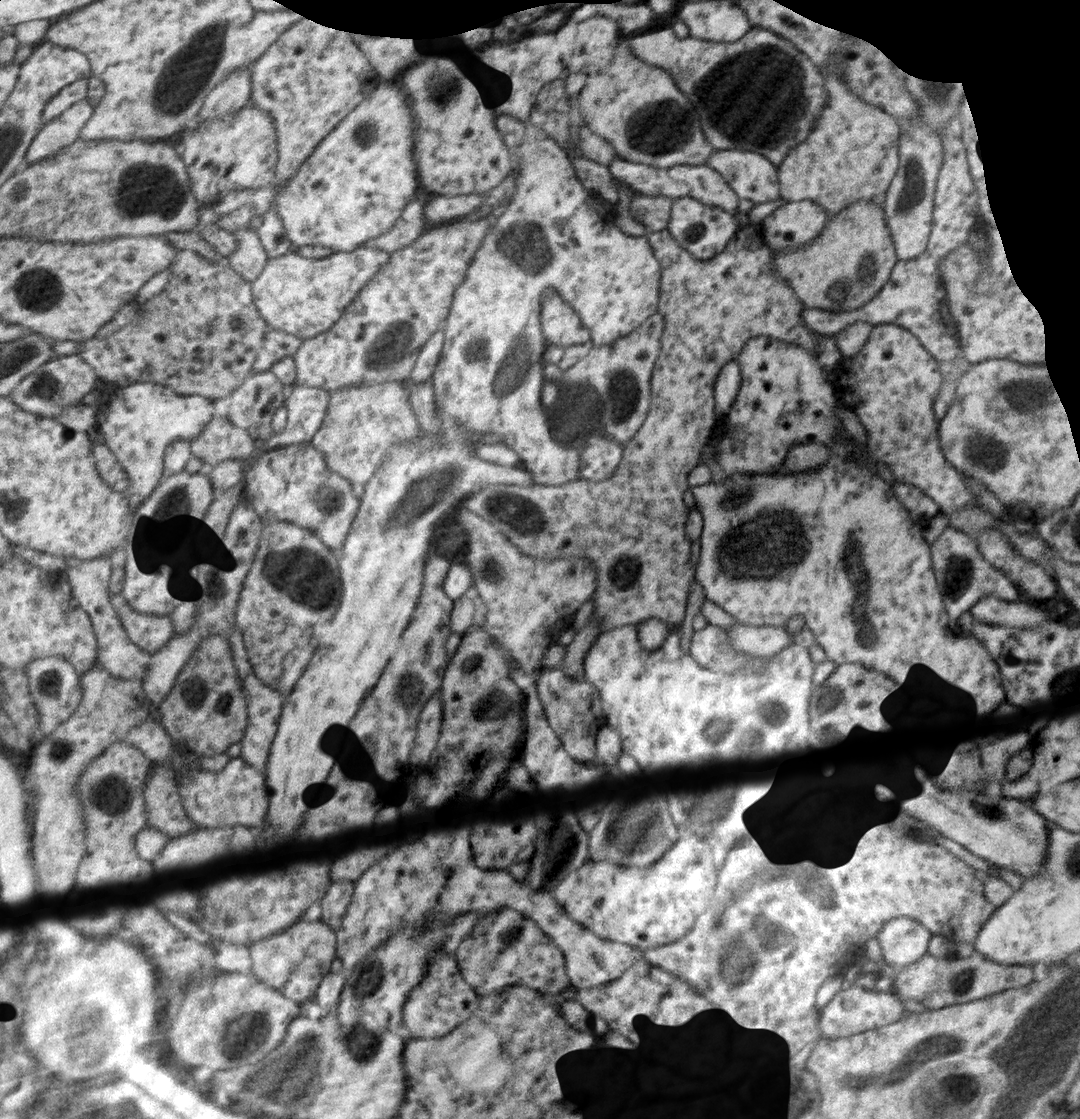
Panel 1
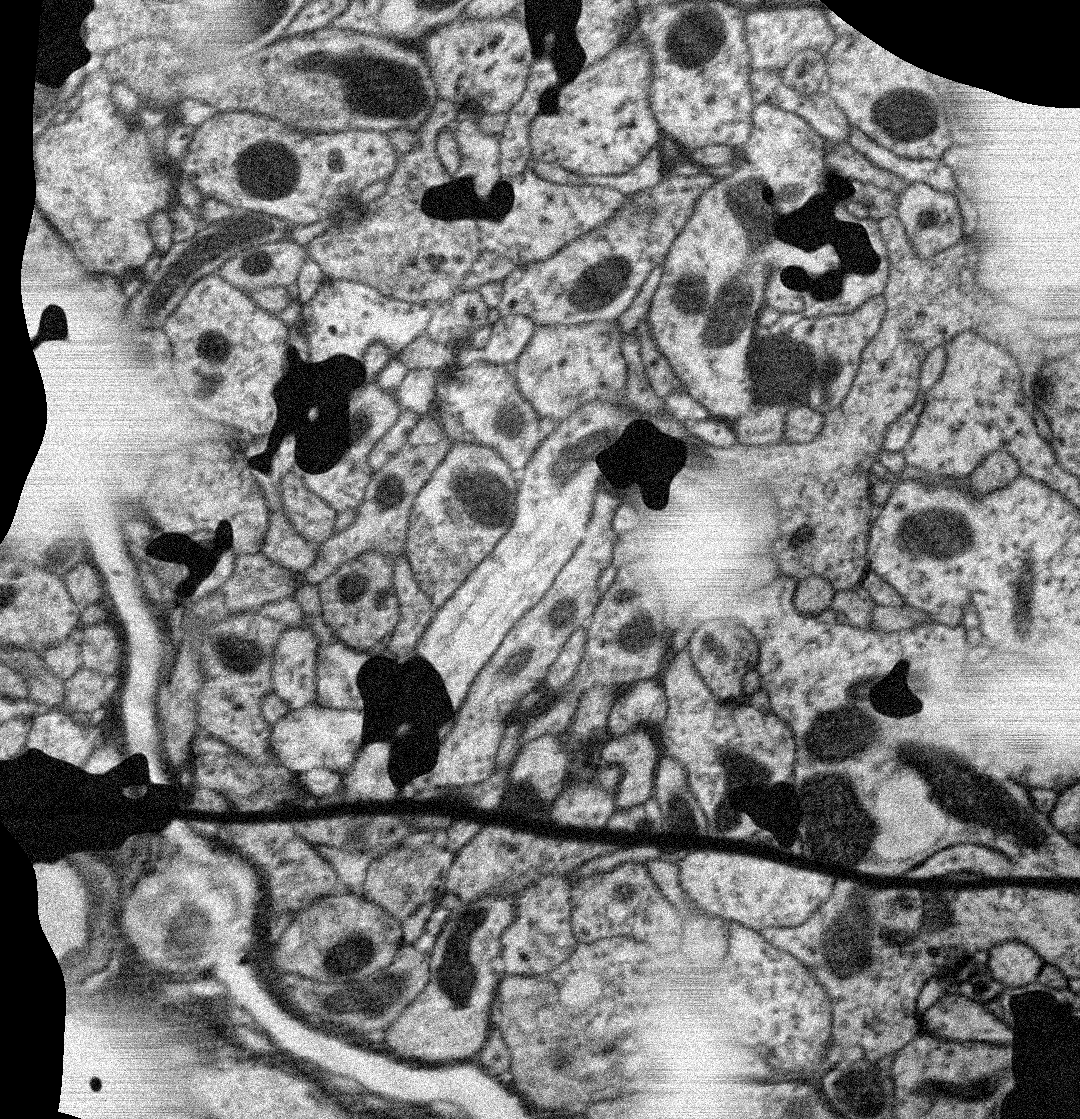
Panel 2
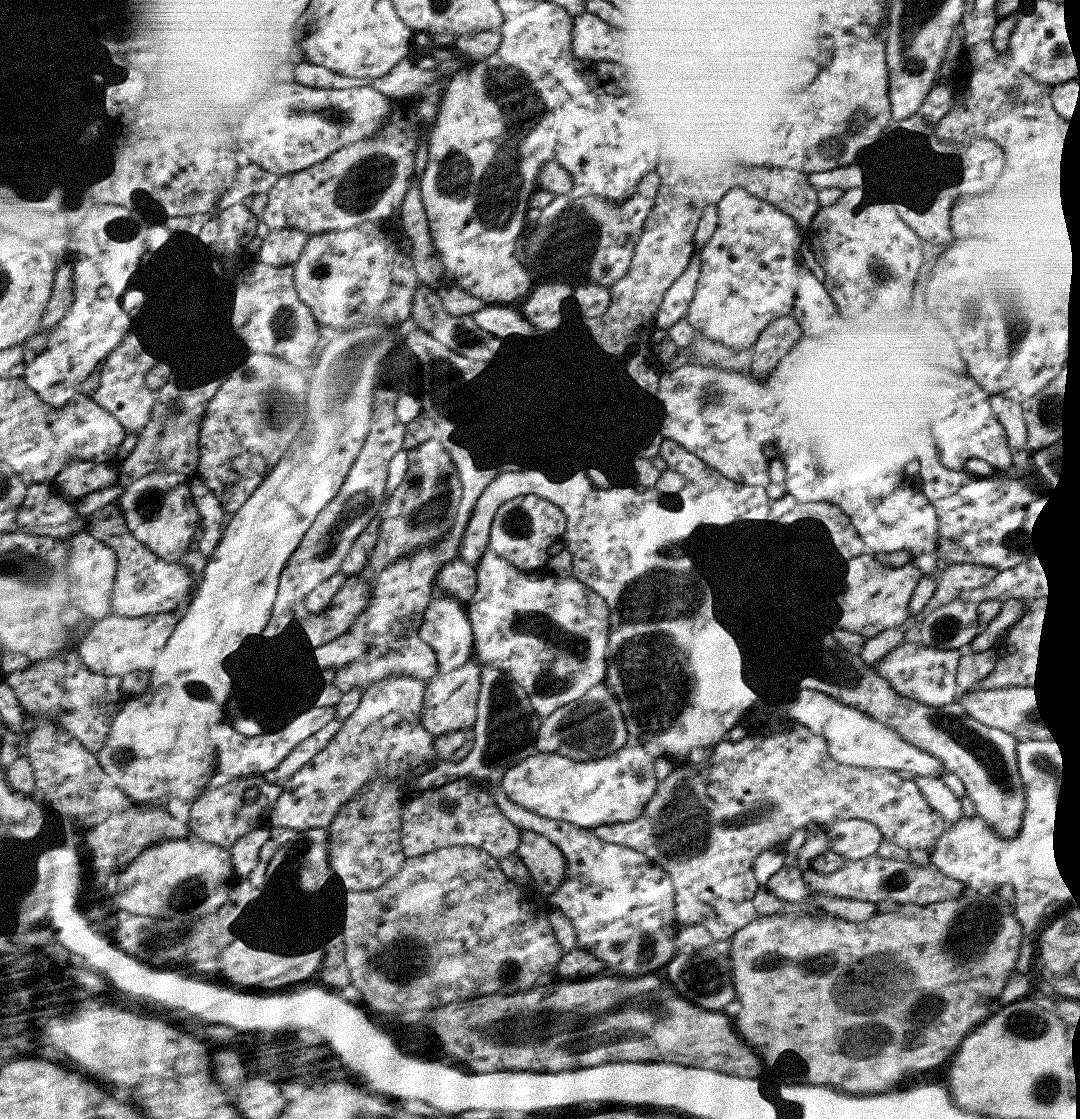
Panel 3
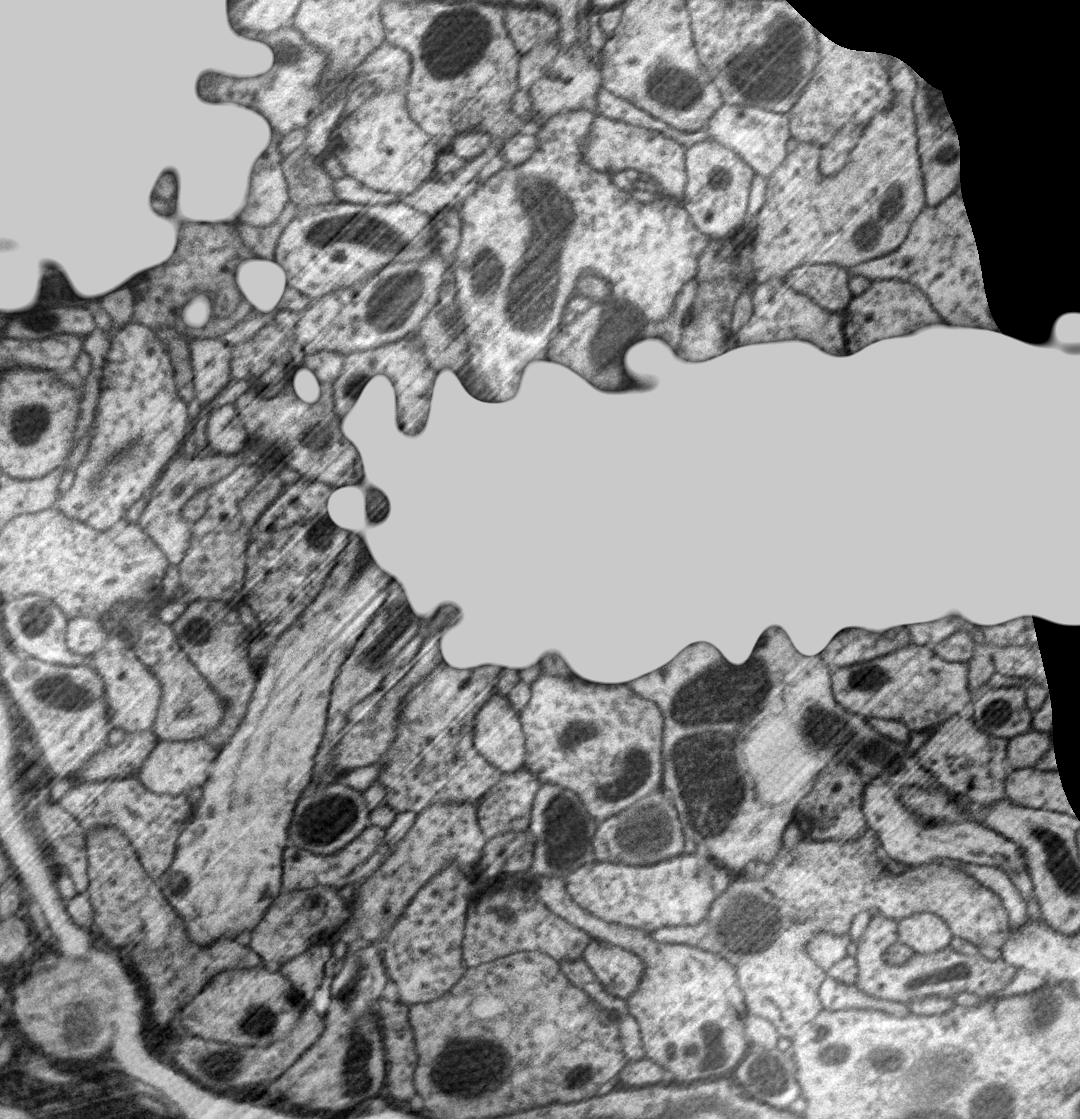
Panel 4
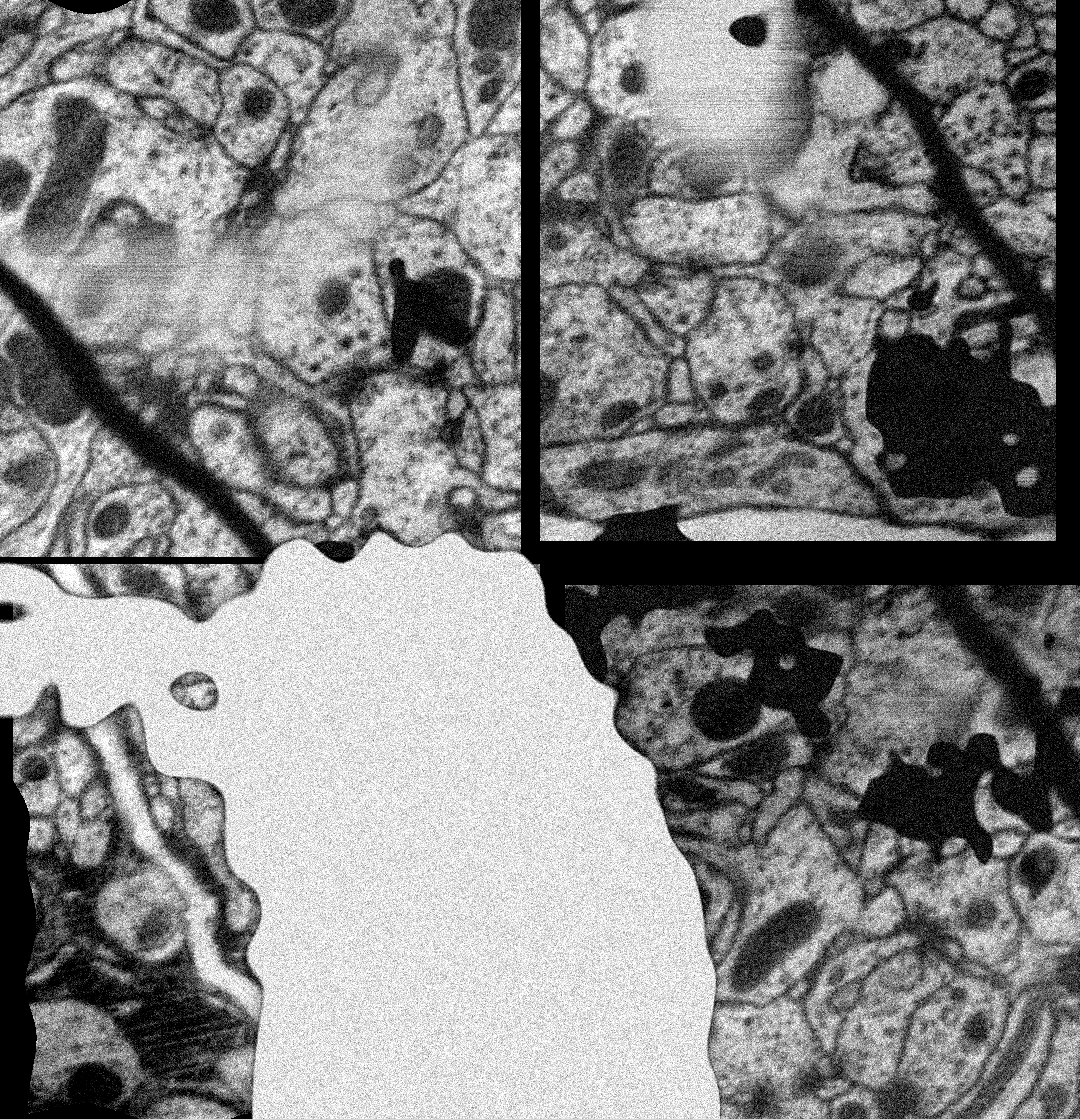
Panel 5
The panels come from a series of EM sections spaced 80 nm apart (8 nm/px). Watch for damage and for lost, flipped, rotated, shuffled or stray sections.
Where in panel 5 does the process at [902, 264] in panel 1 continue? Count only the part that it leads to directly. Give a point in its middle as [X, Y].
[499, 197]

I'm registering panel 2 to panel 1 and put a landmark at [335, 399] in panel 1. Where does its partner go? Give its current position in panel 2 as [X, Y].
[540, 326]

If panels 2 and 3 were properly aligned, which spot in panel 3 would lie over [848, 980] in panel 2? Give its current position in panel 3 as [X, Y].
[681, 869]

